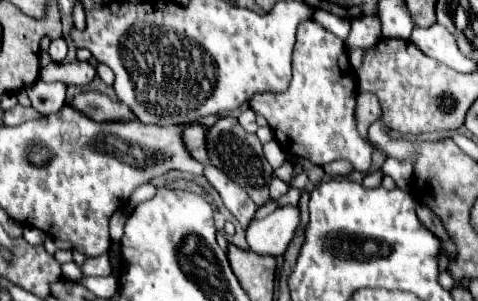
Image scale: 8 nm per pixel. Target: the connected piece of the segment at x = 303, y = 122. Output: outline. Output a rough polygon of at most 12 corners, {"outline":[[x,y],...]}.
{"outline":[[298,24],[292,82],[262,92],[288,156],[366,172],[358,84],[344,42]]}

